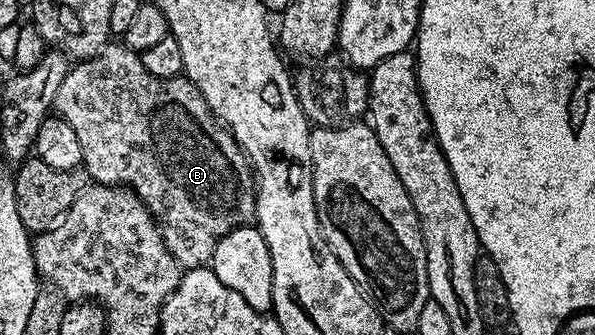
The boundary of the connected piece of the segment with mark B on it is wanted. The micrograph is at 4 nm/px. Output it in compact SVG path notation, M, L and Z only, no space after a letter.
M108 43L95 57L89 57L86 61L72 64L68 68L61 87L57 87L53 109L58 116L65 119L65 123L69 123L69 127L73 127L73 131L77 131L77 139L81 143L83 152L83 165L88 178L101 185L126 185L128 189L135 192L143 200L151 216L158 221L159 228L163 231L163 241L167 245L167 250L171 252L173 259L177 259L177 263L184 270L206 266L211 260L216 241L220 241L229 231L242 225L250 225L255 221L255 178L251 163L243 150L239 148L234 135L228 129L224 129L221 122L215 118L209 103L205 103L201 91L197 91L197 87L187 76L157 79L157 75L149 75L149 71L145 71L142 56L134 53L128 45Z

